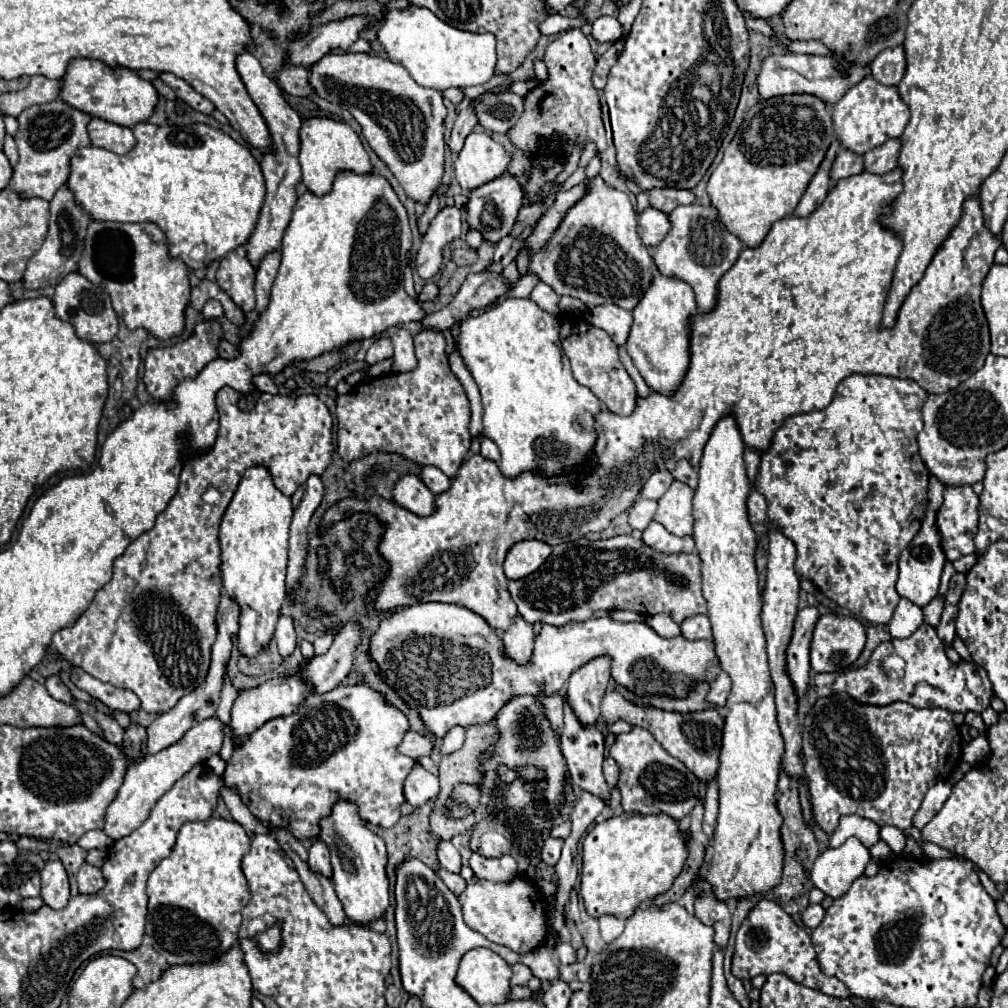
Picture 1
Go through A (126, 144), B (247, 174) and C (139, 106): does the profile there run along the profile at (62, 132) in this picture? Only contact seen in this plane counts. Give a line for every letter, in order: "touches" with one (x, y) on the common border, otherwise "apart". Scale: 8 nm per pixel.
A: touches (87, 131)
B: touches (70, 159)
C: touches (75, 107)

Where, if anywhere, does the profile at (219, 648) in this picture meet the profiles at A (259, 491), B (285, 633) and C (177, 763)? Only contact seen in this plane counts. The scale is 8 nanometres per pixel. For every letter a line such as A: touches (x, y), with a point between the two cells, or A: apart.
A: touches (238, 610)
B: apart
C: touches (181, 736)

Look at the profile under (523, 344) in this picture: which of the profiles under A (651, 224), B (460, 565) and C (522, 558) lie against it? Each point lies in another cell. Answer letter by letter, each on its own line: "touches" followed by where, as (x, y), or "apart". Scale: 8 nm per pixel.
A: apart
B: touches (533, 471)
C: apart

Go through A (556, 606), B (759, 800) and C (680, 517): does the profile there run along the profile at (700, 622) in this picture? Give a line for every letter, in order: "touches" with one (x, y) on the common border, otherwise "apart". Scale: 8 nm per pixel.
A: touches (693, 615)
B: touches (710, 626)
C: apart

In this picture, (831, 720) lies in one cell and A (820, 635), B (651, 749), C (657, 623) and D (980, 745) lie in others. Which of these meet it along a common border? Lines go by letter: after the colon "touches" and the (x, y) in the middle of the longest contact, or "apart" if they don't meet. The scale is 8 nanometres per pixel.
A: apart
B: apart
C: apart
D: touches (961, 752)

